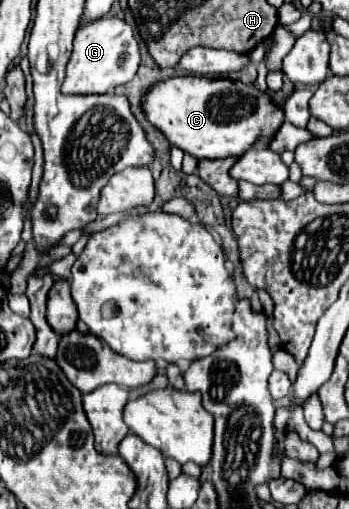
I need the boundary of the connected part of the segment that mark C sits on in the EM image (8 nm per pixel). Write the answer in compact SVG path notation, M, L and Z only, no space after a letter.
M170 77L154 83L142 93L146 119L170 141L172 147L196 159L222 159L244 155L260 137L268 143L284 121L282 109L254 85L220 77Z

